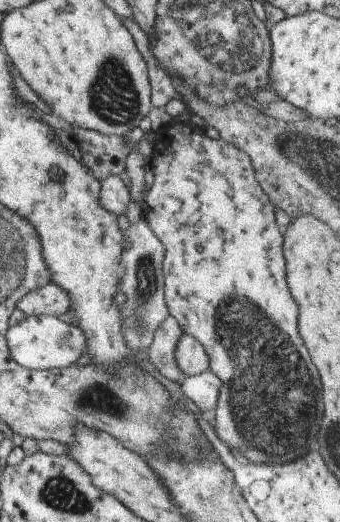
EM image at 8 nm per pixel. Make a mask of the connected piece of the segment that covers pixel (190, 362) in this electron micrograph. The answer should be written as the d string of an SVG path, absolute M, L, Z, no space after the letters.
M182 334L175 345L175 360L184 376L198 375L209 369L204 348L188 334Z

